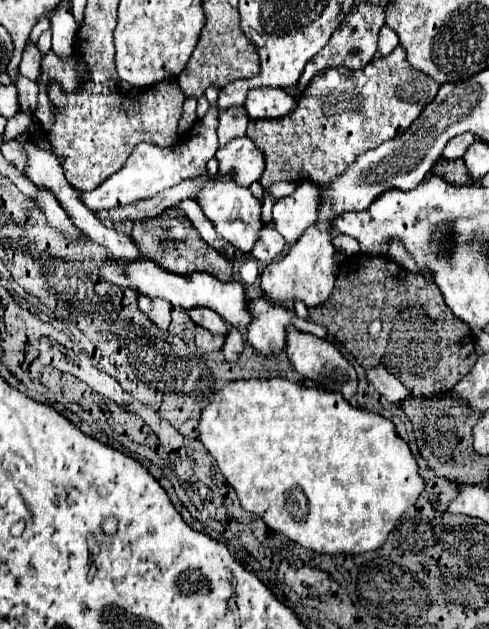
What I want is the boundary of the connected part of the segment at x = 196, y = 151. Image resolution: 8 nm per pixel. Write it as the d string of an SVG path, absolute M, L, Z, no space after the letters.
M212 105L210 111L206 113L206 117L196 121L194 127L190 129L190 133L186 137L178 139L174 145L156 147L150 143L140 143L120 171L110 175L96 189L80 191L80 201L92 211L116 209L116 207L124 207L124 205L130 205L130 203L136 203L142 199L150 199L156 193L168 189L170 183L180 183L182 179L192 177L192 173L204 173L206 159L210 159L204 155L214 155L214 151L218 149L216 121L218 121L218 109Z

